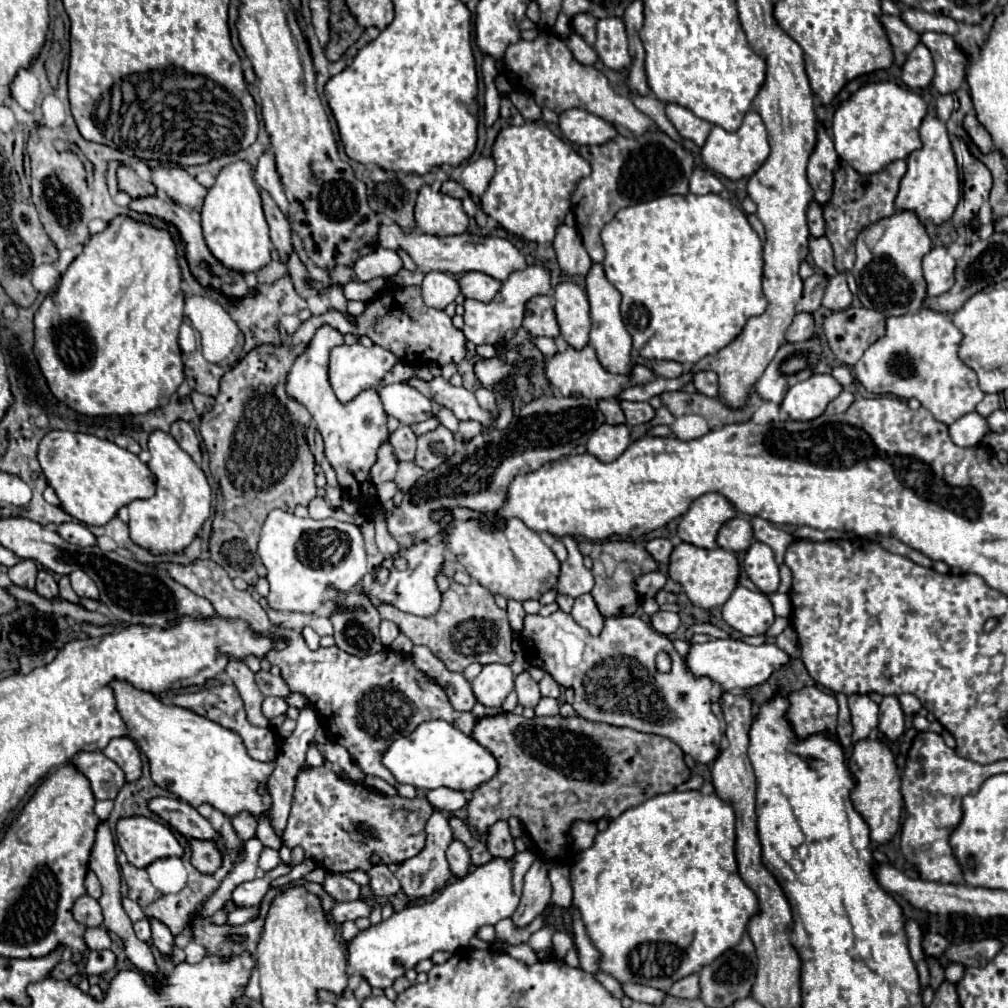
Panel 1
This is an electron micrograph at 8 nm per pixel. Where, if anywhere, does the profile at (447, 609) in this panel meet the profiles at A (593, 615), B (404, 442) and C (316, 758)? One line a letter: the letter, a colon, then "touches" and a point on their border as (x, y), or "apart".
A: apart
B: apart
C: apart

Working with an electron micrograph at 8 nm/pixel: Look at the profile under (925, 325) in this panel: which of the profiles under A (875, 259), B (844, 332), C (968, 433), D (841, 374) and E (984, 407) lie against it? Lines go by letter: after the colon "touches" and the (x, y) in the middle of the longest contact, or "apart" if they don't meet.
A: touches (906, 313)
B: touches (872, 343)
C: touches (961, 416)
D: touches (853, 375)
E: touches (979, 402)

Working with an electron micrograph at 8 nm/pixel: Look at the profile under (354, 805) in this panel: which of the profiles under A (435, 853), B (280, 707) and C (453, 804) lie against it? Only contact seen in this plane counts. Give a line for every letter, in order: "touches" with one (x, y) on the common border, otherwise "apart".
A: touches (425, 840)
B: apart
C: touches (428, 801)

